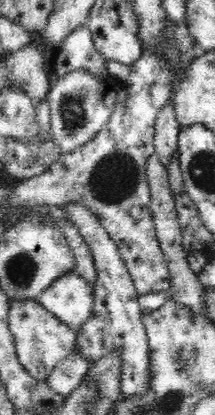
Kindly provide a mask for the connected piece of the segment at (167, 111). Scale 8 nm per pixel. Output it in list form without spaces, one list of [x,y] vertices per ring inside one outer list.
[[[172,89],[172,97],[168,99],[168,105],[162,107],[162,111],[155,119],[155,134],[153,144],[156,149],[155,155],[158,156],[160,163],[164,168],[168,169],[173,157],[178,154],[177,141],[180,124],[175,116],[173,108],[174,89]]]

